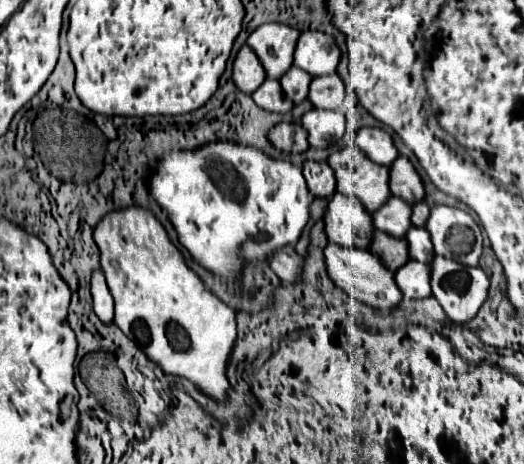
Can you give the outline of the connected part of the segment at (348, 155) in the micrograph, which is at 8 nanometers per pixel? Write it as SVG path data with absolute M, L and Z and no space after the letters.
M350 143L332 153L328 163L336 173L336 189L348 197L360 199L370 213L382 207L392 195L388 189L390 169L370 161L356 145Z

